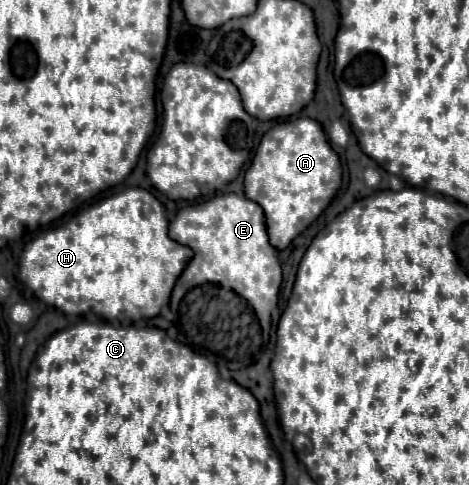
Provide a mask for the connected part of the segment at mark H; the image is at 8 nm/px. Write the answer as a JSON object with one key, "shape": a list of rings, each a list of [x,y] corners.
{"shape":[[[139,187],[128,188],[73,215],[63,227],[55,227],[33,239],[25,247],[25,257],[21,255],[19,279],[31,287],[41,301],[63,309],[67,315],[85,315],[93,311],[107,321],[115,319],[121,323],[155,317],[169,301],[175,281],[193,257],[189,247],[179,245],[167,235],[167,225],[169,221],[165,219],[163,205],[153,193]]]}

